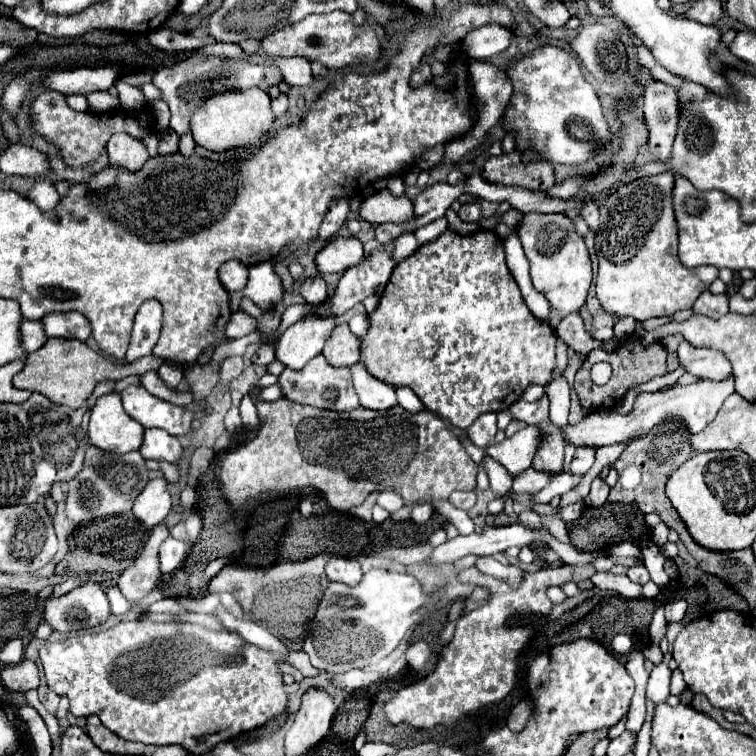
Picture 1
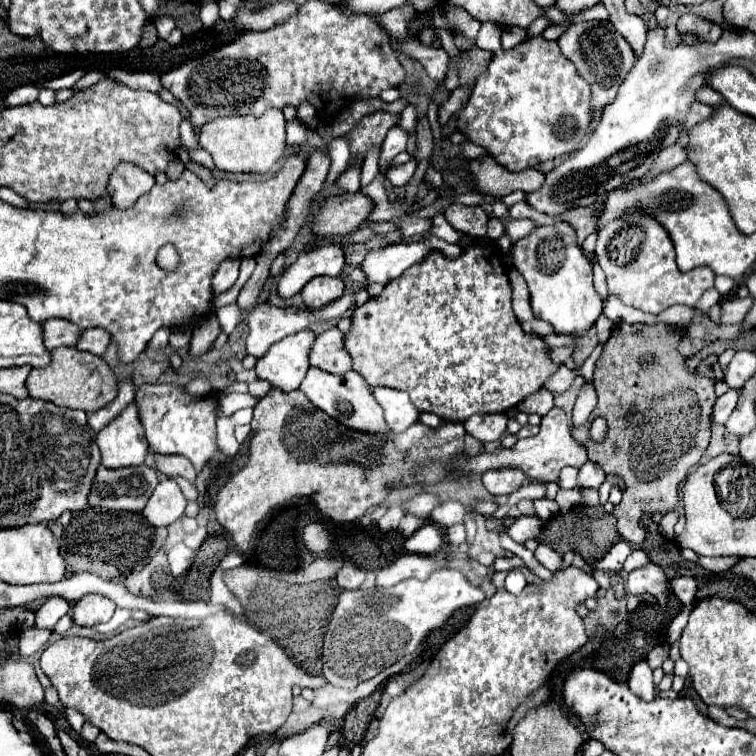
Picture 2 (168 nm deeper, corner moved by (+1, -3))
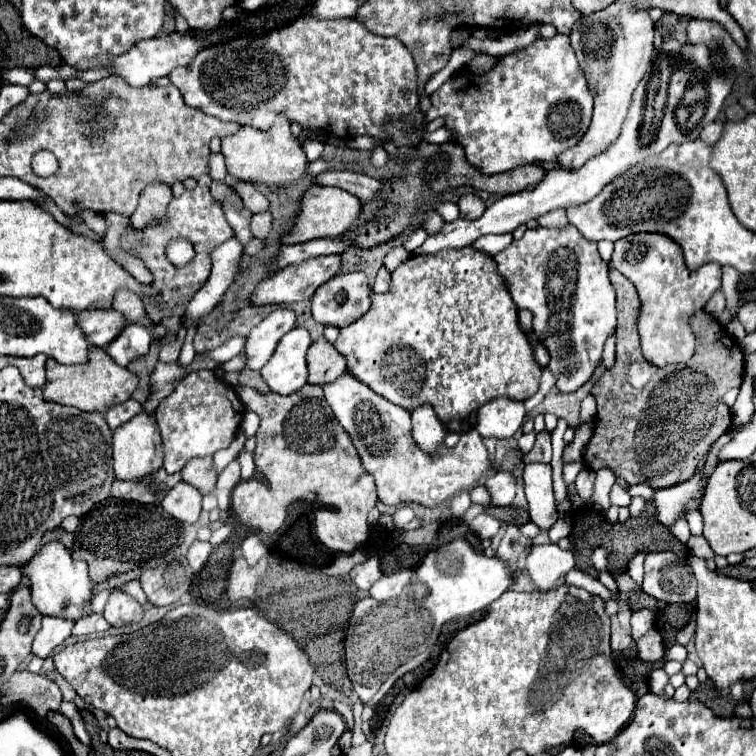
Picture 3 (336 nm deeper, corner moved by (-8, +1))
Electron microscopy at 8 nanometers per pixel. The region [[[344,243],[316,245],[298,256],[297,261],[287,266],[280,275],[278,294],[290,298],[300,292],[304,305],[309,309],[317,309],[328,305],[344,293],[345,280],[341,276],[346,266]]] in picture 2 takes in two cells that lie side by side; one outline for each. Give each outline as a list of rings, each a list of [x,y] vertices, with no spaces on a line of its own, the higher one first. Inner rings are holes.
[[[344,243],[316,245],[298,256],[280,275],[278,294],[290,298],[311,279],[320,276],[339,277],[346,266]]]
[[[320,276],[308,281],[299,292],[307,308],[317,309],[342,296],[344,287],[345,280],[342,276]]]

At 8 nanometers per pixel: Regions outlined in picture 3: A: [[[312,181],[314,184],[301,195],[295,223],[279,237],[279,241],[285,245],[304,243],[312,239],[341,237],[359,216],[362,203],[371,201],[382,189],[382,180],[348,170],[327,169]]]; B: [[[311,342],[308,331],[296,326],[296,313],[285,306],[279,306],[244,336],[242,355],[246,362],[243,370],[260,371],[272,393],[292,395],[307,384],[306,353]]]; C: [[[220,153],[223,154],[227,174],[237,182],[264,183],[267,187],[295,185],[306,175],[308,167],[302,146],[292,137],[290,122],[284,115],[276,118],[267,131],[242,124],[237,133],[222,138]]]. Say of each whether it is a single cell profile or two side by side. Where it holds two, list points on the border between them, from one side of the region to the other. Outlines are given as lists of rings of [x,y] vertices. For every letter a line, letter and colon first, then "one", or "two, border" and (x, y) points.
A: two, border (313, 184), (336, 186), (351, 192), (362, 202)
B: two, border (296, 326), (291, 328), (276, 343), (274, 351), (260, 367), (260, 370)
C: one

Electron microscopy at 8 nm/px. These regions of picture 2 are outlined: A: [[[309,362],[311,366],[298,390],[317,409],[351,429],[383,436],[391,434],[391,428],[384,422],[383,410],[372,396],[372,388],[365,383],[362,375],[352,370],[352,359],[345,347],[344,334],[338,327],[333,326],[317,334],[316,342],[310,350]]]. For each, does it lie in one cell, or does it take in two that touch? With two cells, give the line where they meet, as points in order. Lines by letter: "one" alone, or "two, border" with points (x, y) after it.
A: two, border (311, 366), (317, 366), (336, 374), (351, 370)

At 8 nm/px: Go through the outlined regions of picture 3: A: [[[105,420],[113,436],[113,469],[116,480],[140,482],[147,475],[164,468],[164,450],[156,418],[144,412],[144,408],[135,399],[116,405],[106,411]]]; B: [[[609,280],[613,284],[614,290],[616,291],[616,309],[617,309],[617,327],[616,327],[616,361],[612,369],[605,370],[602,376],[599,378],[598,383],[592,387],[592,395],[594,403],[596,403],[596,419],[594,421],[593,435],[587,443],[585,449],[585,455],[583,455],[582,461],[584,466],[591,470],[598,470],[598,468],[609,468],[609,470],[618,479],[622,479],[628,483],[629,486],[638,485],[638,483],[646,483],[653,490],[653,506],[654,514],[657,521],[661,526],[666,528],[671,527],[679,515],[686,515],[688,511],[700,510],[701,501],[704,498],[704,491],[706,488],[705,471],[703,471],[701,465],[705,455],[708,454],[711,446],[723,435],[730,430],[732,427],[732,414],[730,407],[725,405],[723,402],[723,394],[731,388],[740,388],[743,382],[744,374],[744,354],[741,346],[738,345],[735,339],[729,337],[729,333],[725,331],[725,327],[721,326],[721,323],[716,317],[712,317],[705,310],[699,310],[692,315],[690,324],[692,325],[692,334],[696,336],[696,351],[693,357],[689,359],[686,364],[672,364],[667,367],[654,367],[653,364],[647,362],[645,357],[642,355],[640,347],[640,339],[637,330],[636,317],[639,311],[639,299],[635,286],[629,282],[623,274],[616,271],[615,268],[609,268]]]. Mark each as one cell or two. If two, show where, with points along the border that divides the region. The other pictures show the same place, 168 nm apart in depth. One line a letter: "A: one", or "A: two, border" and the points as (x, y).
A: two, border (143, 412), (136, 414), (112, 430)
B: two, border (700, 466), (688, 478), (669, 486), (654, 489)

